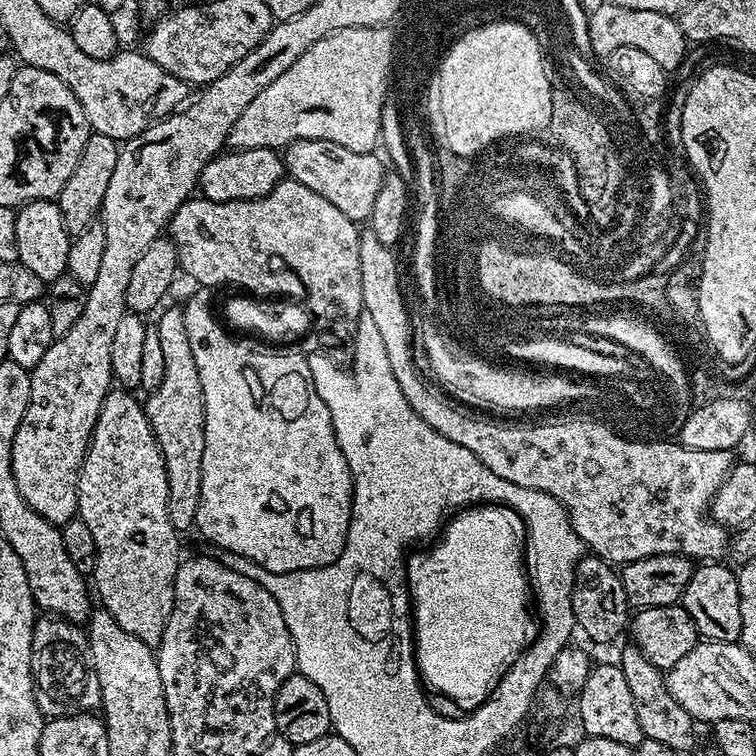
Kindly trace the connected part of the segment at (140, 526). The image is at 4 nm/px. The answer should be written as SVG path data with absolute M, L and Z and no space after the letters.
M112 390L102 402L98 422L92 431L92 441L88 444L88 452L80 468L78 518L86 522L86 526L90 526L90 534L94 534L94 592L98 600L100 595L104 603L101 604L103 611L110 613L114 622L126 630L126 634L134 634L134 638L156 646L159 645L172 613L176 571L182 563L181 537L168 517L168 479L160 447L154 438L148 416L144 413L143 403L132 396L135 395L128 390Z

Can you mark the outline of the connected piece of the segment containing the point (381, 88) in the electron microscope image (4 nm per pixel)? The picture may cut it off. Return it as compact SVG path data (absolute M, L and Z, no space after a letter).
M384 26L378 28L347 28L346 30L338 30L334 34L326 34L326 38L322 38L322 42L314 42L314 46L310 46L310 50L306 50L306 54L302 54L302 58L298 58L298 62L294 62L294 66L290 66L290 70L284 71L279 78L274 78L274 82L270 82L270 86L266 86L266 90L262 90L262 94L258 94L258 98L254 98L254 102L250 102L250 106L246 106L246 110L242 110L242 114L238 114L238 122L234 122L234 126L228 135L227 147L232 150L238 148L283 150L295 140L325 140L326 142L338 142L338 146L346 146L346 150L375 153L382 140L380 120L384 116L386 107L384 99L388 96L388 75L392 72L394 42L392 46L392 36L387 32L388 30Z

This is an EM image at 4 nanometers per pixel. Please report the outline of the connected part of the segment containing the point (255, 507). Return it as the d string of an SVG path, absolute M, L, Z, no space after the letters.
M196 290L188 301L182 304L184 309L184 321L186 322L186 336L190 338L190 350L194 353L194 364L198 366L198 378L202 378L202 398L204 399L204 449L202 450L202 498L198 502L198 514L194 525L195 531L200 531L203 538L209 544L215 544L218 547L232 550L234 554L241 555L245 558L250 558L256 564L256 568L262 570L265 568L265 573L268 574L285 574L294 570L310 570L311 568L321 568L330 562L334 562L342 554L344 543L348 537L348 527L350 526L350 518L352 517L352 471L346 462L346 458L342 454L342 450L338 446L338 438L336 431L332 425L330 418L330 410L326 406L326 402L322 402L318 394L315 392L314 382L311 380L310 366L308 365L308 357L304 352L267 352L264 348L255 348L252 344L247 344L244 340L235 340L233 333L212 313L212 300L207 296L207 291Z

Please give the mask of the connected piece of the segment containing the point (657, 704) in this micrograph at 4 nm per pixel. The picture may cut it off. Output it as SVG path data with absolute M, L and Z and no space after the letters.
M639 646L631 647L621 650L618 663L622 674L626 674L630 694L634 694L634 714L638 714L638 726L642 726L644 739L662 742L662 746L670 746L670 750L677 754L690 751L696 744L695 738L692 737L692 716L682 706L678 706L678 702L674 702L665 673L648 661Z

